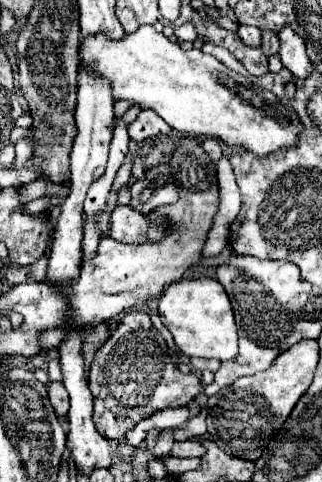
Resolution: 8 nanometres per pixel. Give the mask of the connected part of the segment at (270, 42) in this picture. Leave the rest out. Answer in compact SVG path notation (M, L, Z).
M263 30L263 44L261 44L261 48L263 48L263 54L267 58L275 56L279 52L279 38L277 38L277 34L273 34L269 30Z

